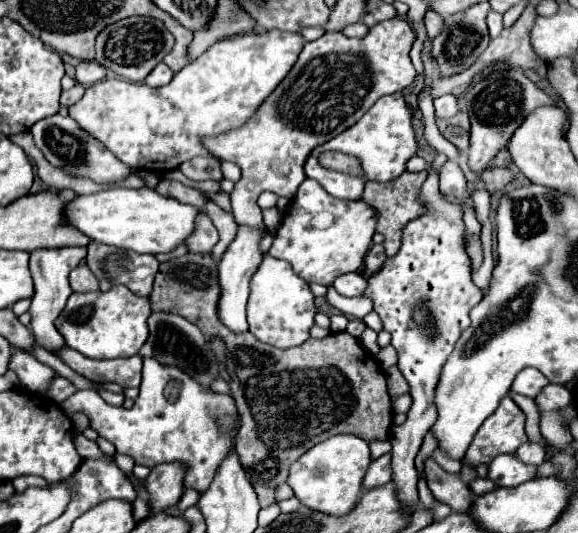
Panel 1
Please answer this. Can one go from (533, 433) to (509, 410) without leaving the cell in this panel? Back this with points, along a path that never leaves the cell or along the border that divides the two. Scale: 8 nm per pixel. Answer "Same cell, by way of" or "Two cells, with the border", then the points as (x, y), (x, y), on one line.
Two cells, with the border (509, 395), (526, 415), (525, 431), (529, 441)

